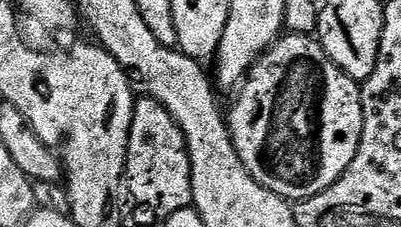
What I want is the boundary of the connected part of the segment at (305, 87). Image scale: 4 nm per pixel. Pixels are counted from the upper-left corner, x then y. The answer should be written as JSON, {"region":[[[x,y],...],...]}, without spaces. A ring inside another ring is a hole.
{"region":[[[294,34],[280,35],[279,39],[260,56],[259,61],[247,73],[247,79],[243,81],[238,92],[239,97],[236,98],[231,112],[229,108],[231,140],[235,143],[235,149],[241,158],[241,162],[247,167],[251,177],[261,186],[265,186],[270,192],[275,192],[288,202],[298,202],[300,200],[308,200],[325,190],[329,190],[329,186],[333,186],[333,182],[337,182],[341,178],[341,174],[345,174],[345,170],[349,170],[349,162],[353,162],[353,158],[361,146],[361,134],[363,133],[363,94],[361,84],[360,81],[346,76],[327,57],[323,45],[319,43],[318,39],[311,36],[296,36]]]}

